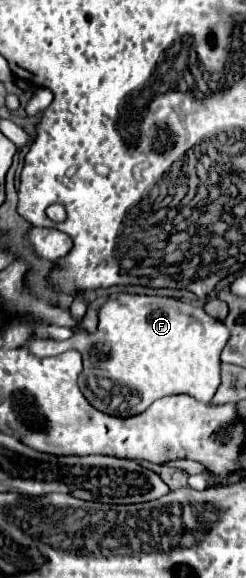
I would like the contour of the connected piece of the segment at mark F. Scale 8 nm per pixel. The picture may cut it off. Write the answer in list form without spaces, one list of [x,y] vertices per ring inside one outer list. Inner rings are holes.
[[[119,293],[111,295],[97,311],[99,315],[99,327],[97,333],[77,333],[77,319],[71,317],[69,309],[55,307],[43,299],[35,299],[41,303],[39,313],[47,315],[53,319],[53,323],[61,323],[71,327],[75,333],[67,341],[59,341],[55,349],[55,341],[33,341],[31,351],[37,357],[51,357],[57,353],[63,353],[67,349],[77,349],[83,355],[83,371],[79,377],[79,389],[85,395],[85,399],[99,411],[115,417],[131,417],[143,413],[153,401],[167,397],[167,395],[193,395],[197,401],[209,403],[211,397],[215,395],[217,387],[221,385],[221,351],[229,341],[229,329],[209,317],[203,307],[191,305],[179,299],[171,297],[151,297],[151,295],[129,295],[129,293]]]

